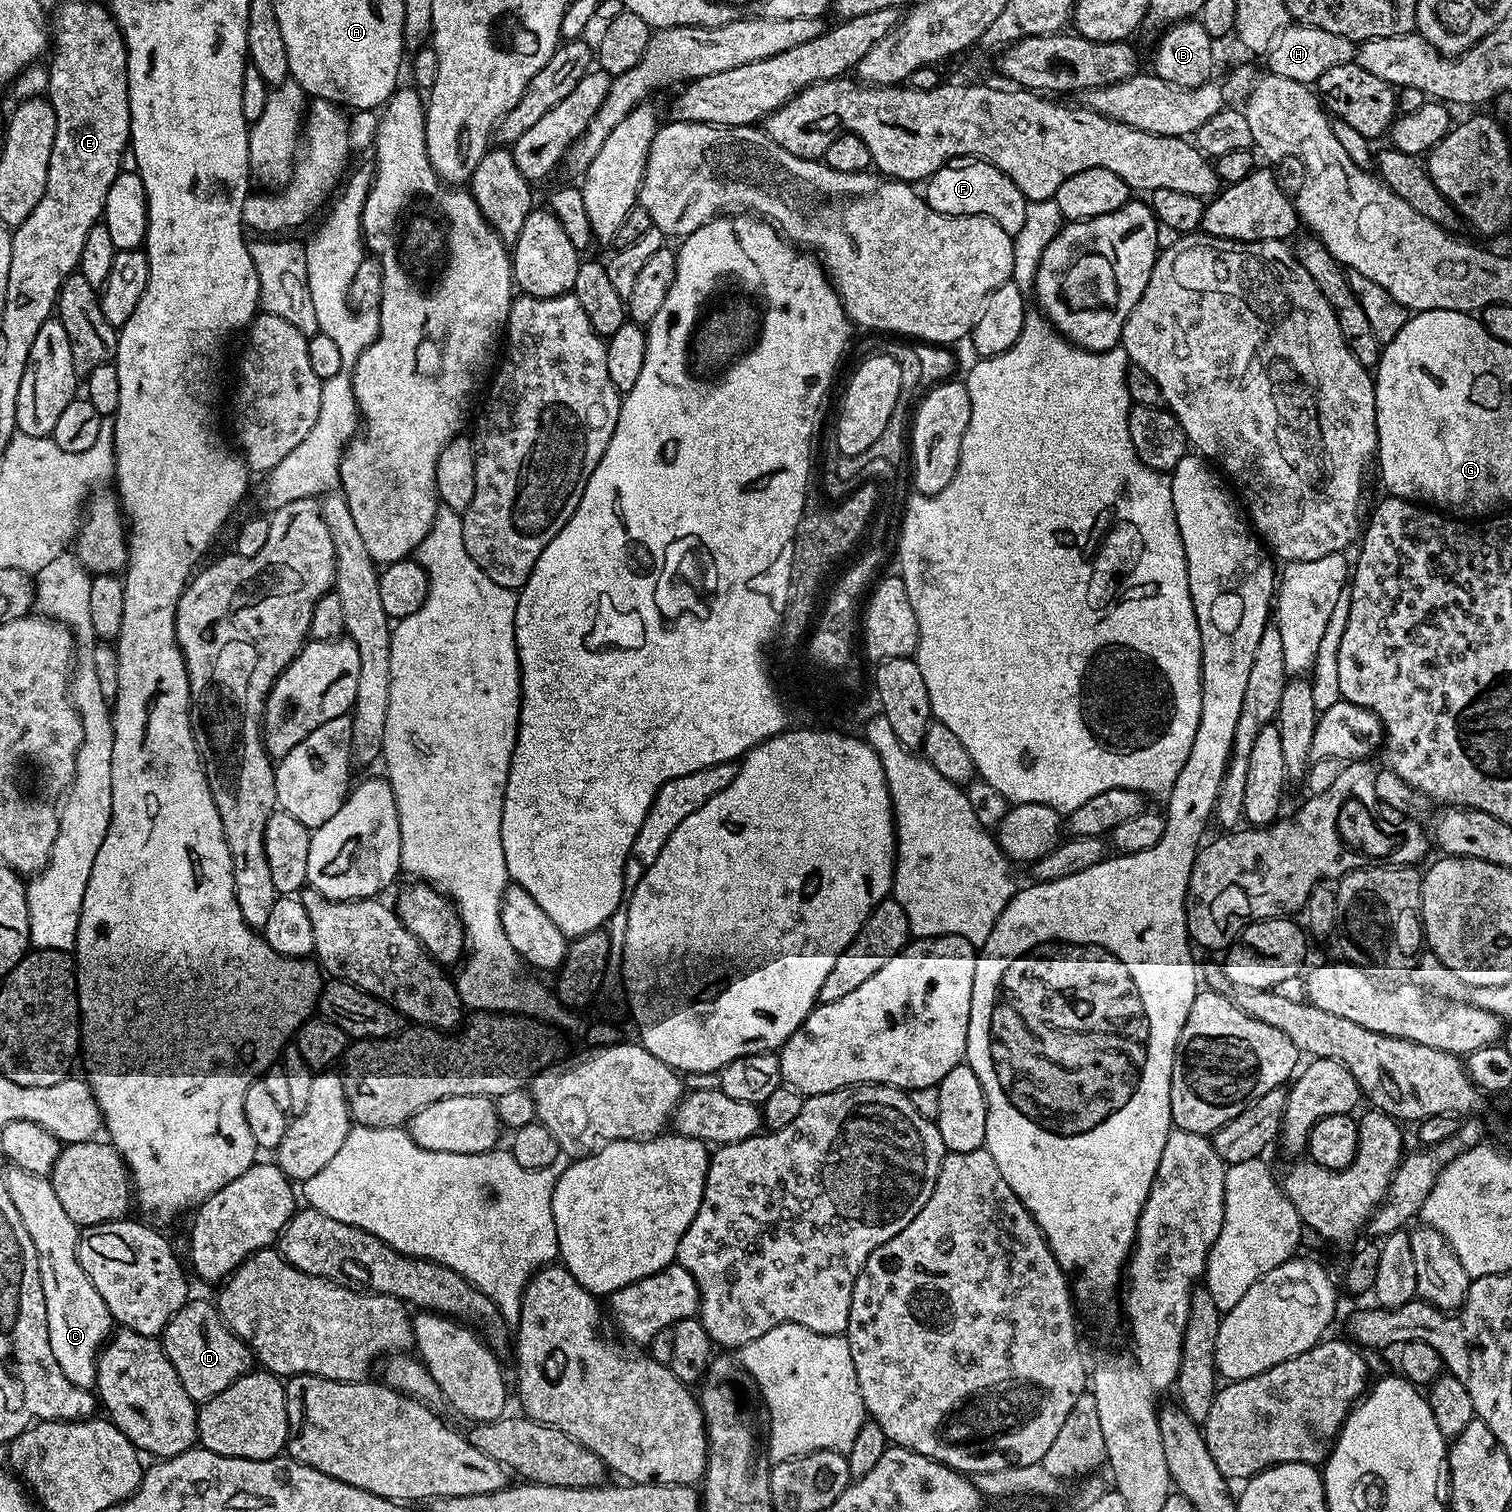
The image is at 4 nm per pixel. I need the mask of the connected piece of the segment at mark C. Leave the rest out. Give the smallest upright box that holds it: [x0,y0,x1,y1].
[3,1166,114,1389]

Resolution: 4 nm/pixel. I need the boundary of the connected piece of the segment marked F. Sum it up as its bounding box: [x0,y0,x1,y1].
[922,158,1030,238]

